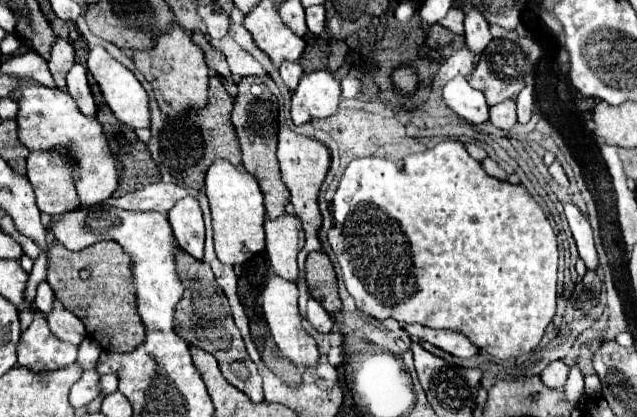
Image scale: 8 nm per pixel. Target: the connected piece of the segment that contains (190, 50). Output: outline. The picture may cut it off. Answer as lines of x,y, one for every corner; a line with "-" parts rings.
172,25
166,33
158,33
154,39
152,49
148,51
132,51
132,61
136,69
148,79
148,83
154,89
154,97
158,101
158,107
168,115
182,115
190,107
202,107
206,105
208,97
208,67
204,61
202,49
186,35
186,31
180,25

